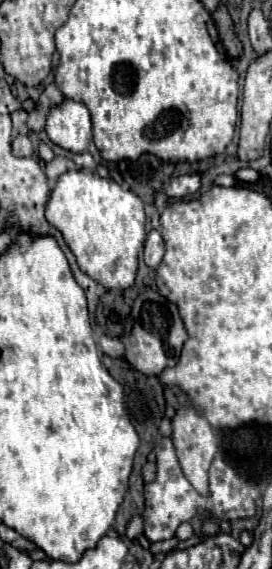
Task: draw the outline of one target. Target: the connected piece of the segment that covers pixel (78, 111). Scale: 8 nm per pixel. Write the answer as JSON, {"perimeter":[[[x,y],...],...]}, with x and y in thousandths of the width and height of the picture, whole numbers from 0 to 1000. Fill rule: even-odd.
{"perimeter":[[[239,172],[232,183],[202,186],[202,193],[188,193],[173,204],[165,232],[210,257],[276,271],[305,271],[342,250],[335,200],[313,183]]]}

